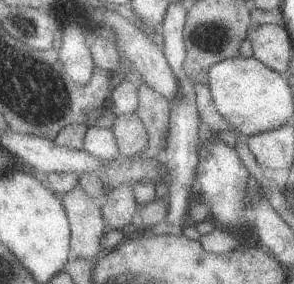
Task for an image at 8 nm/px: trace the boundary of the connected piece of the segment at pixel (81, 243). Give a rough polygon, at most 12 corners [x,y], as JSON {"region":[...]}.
{"region":[[81,185],[63,195],[73,255],[97,263],[109,225]]}

